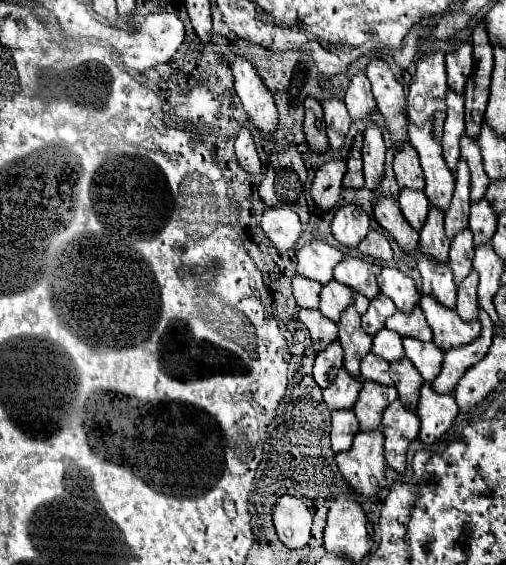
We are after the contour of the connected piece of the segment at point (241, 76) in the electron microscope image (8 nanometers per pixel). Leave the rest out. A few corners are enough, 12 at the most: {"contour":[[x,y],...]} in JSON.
{"contour":[[245,58],[231,68],[249,122],[271,136],[279,122],[273,94]]}

